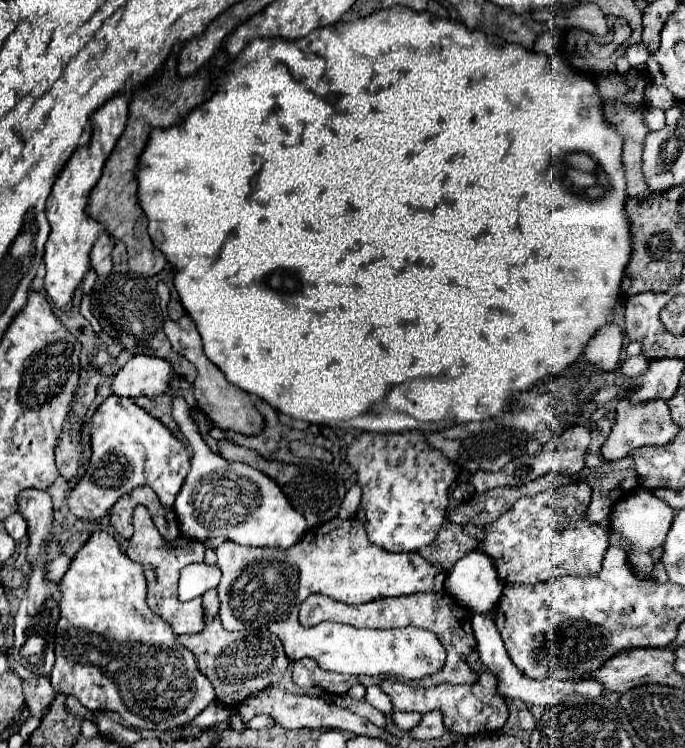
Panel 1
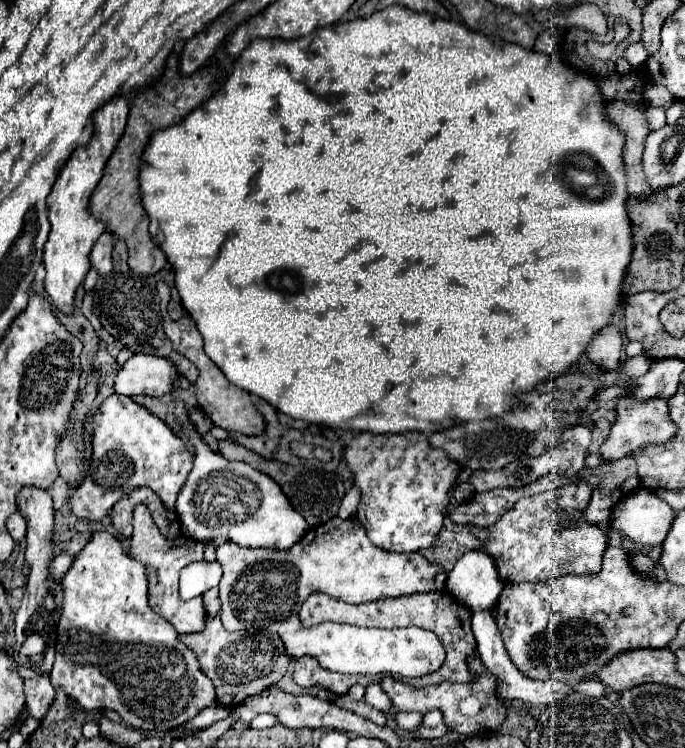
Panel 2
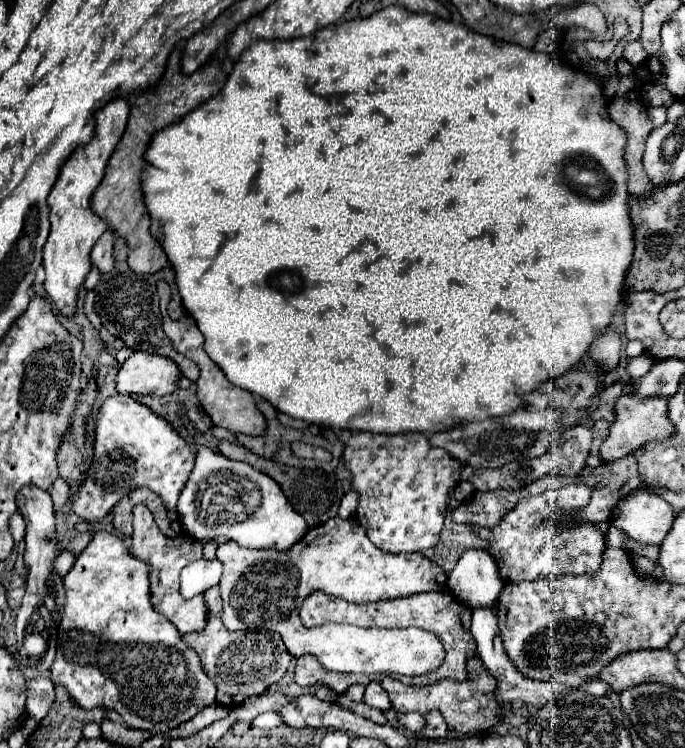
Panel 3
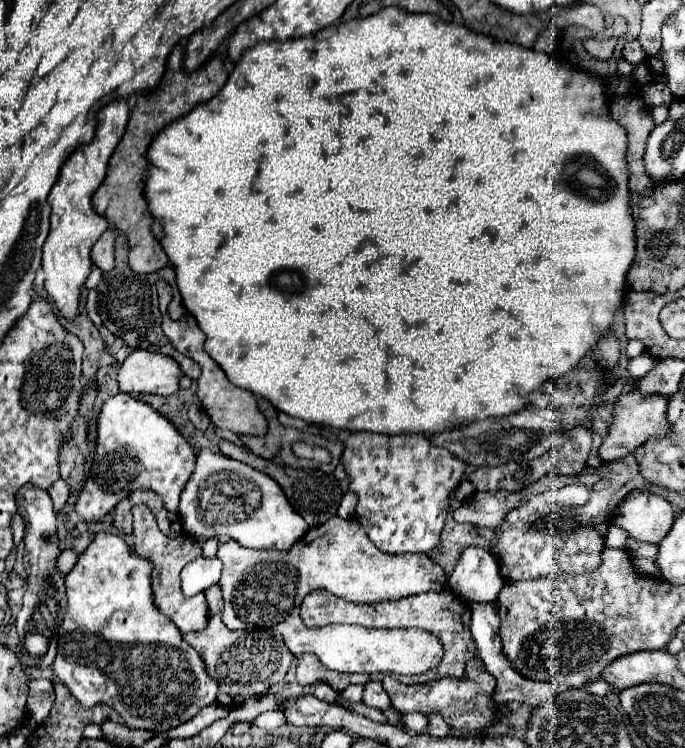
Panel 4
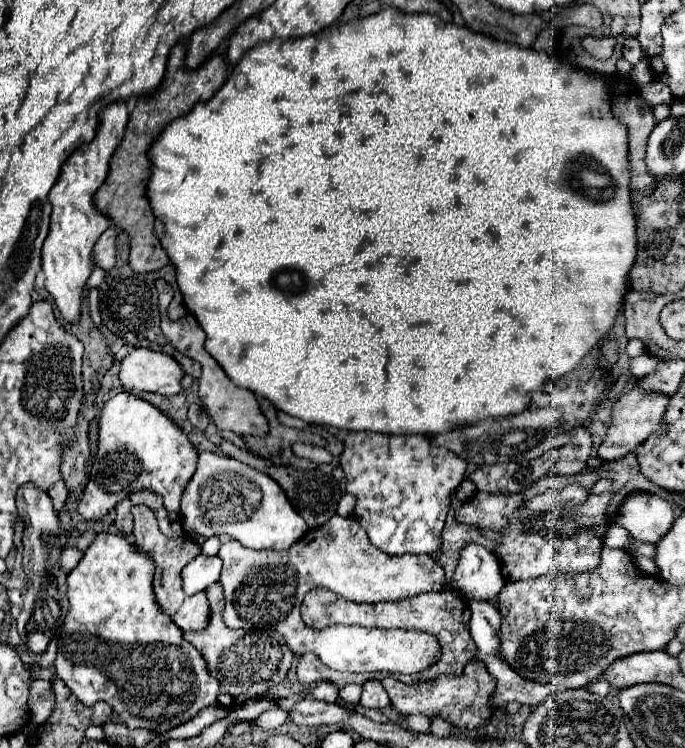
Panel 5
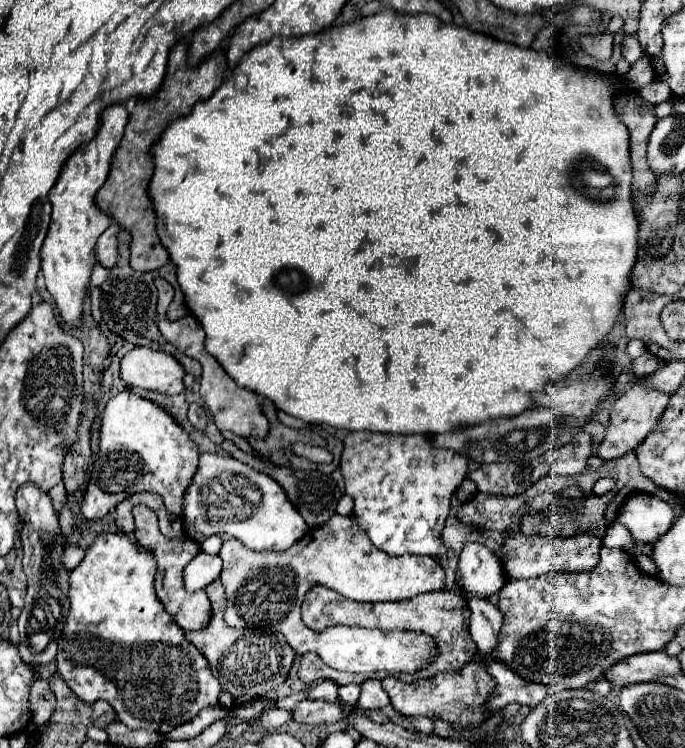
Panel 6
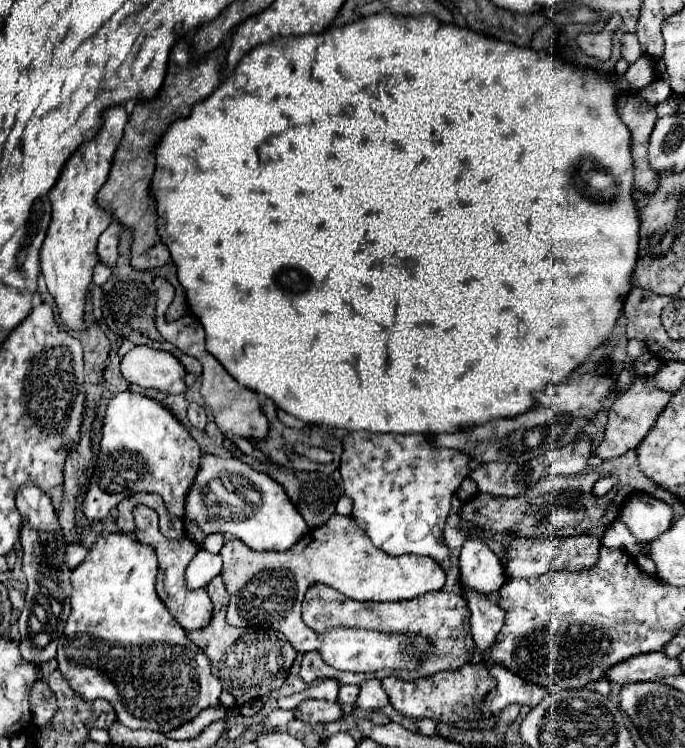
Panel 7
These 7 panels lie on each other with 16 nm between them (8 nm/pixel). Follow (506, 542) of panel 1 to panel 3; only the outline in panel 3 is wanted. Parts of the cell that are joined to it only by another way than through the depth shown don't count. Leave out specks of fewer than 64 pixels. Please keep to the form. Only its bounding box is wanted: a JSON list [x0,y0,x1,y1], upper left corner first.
[488,482,606,582]

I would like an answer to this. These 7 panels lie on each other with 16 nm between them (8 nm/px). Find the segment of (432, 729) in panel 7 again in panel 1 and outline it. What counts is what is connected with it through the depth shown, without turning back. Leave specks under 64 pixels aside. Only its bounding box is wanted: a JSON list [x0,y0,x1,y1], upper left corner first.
[392,712,422,731]

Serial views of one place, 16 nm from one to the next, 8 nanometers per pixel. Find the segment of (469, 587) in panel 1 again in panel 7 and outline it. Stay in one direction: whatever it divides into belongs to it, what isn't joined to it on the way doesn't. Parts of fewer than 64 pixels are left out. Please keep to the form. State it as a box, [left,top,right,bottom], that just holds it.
[458,540,506,596]

